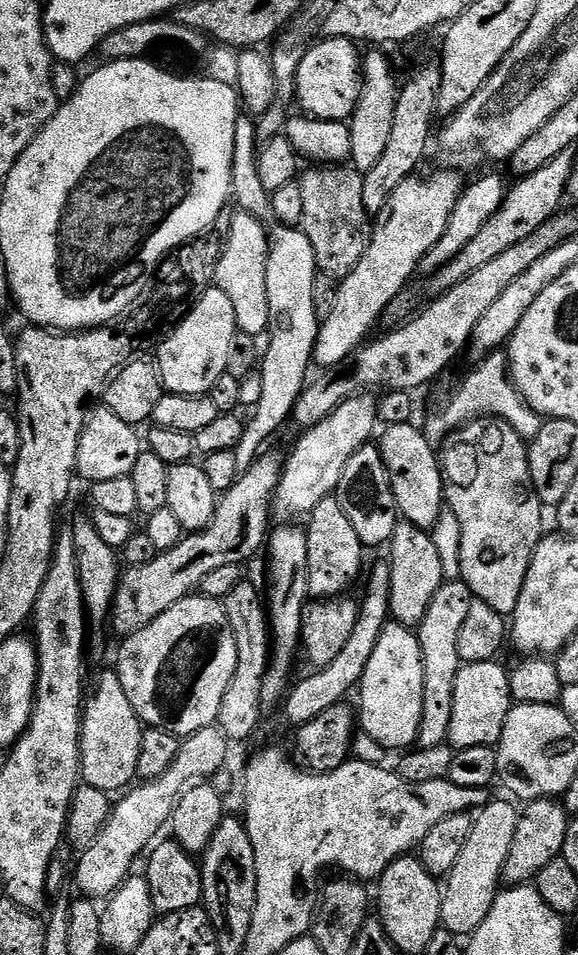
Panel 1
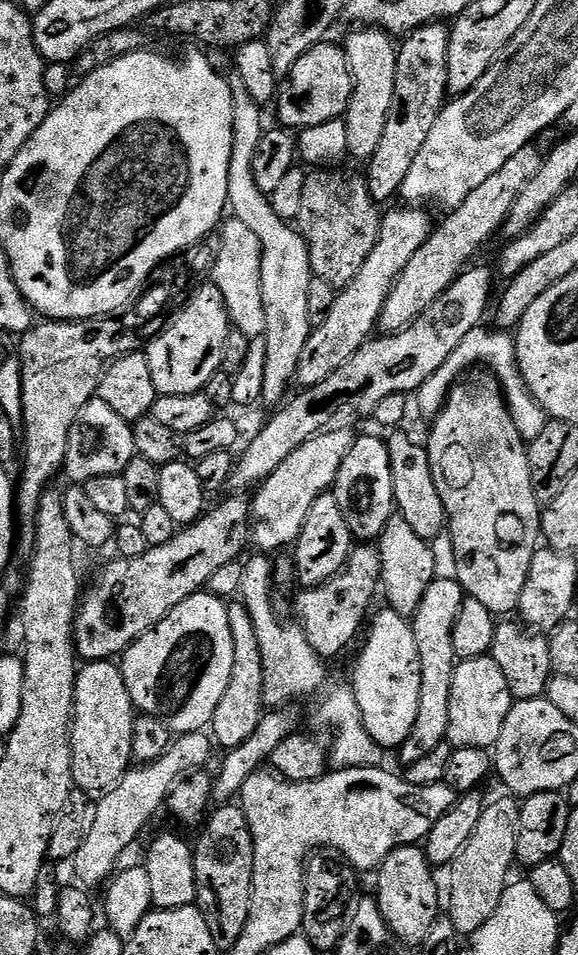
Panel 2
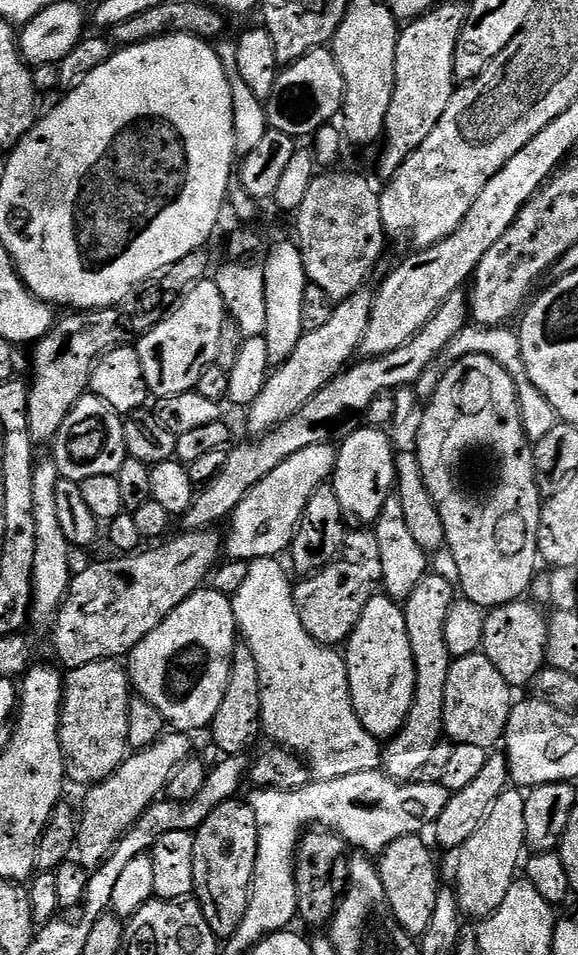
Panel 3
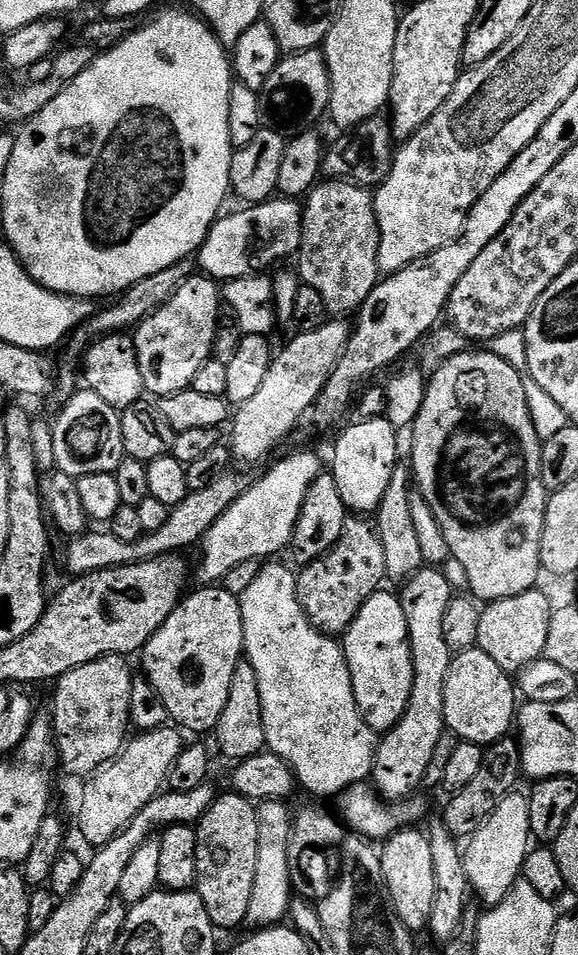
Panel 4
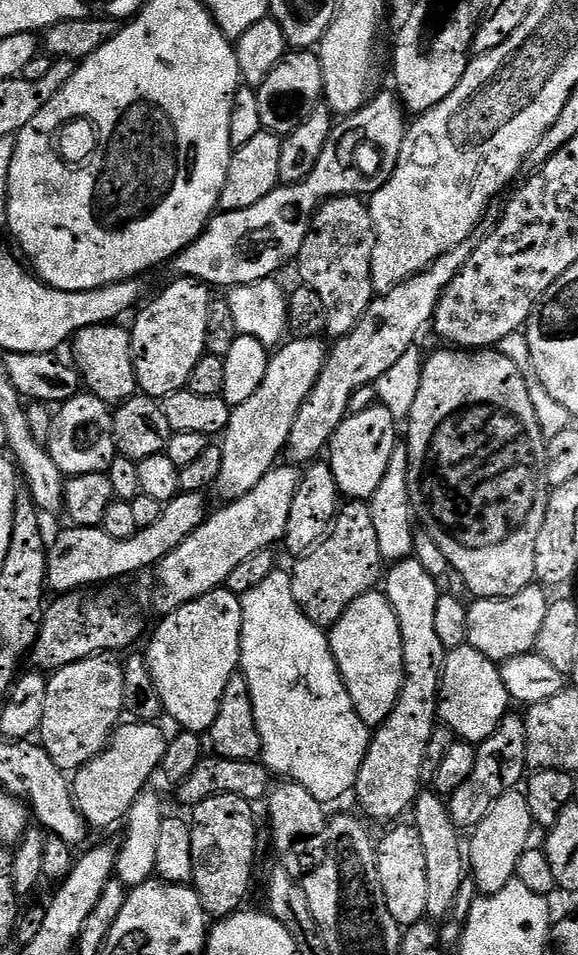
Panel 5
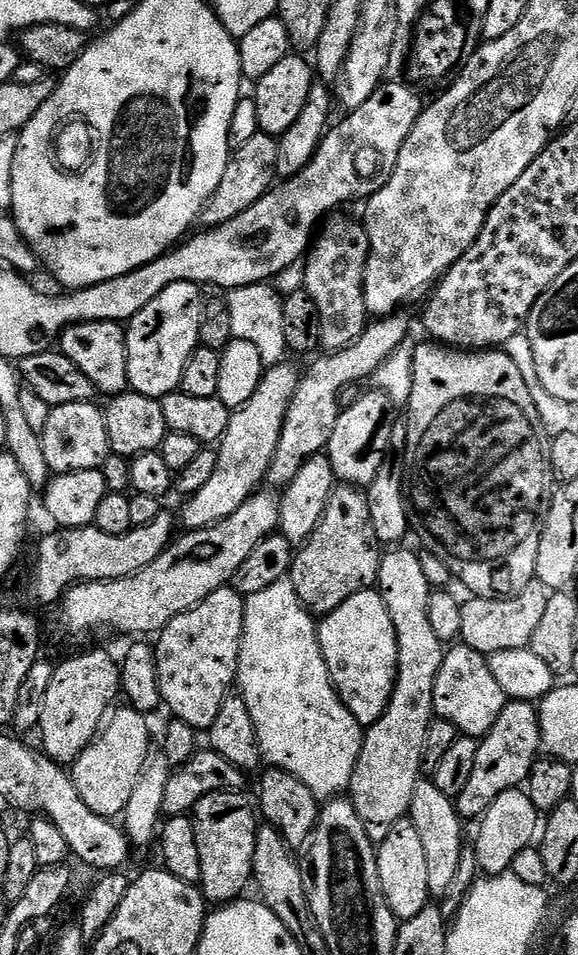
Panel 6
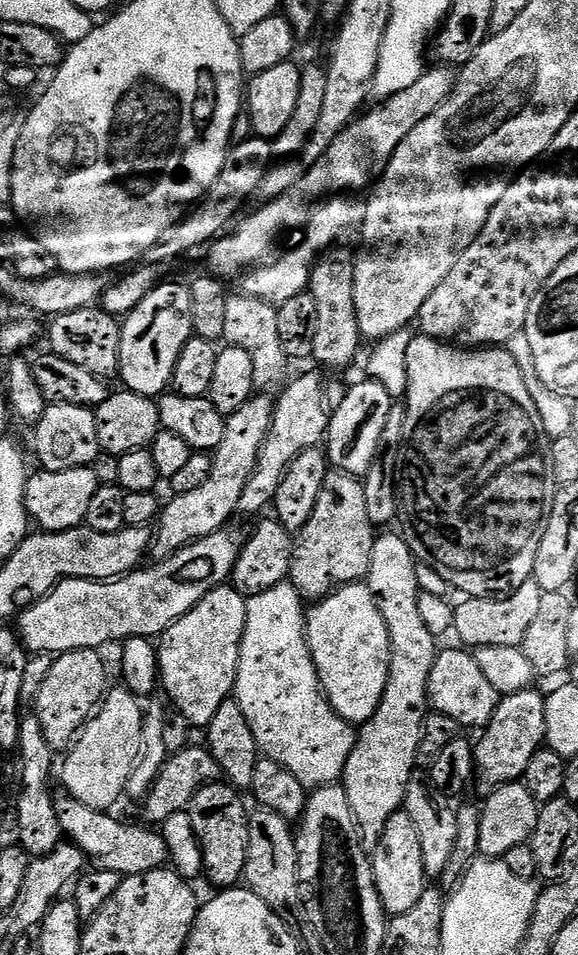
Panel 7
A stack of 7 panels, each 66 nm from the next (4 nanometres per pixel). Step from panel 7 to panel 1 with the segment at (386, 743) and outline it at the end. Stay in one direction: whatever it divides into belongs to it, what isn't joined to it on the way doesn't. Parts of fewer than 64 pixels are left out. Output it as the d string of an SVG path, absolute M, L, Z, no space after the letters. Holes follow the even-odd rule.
M463 580L447 581L440 587L438 594L434 594L434 602L430 602L426 618L422 618L422 622L418 625L424 671L419 747L429 748L447 741L450 714L454 714L454 682L458 678L458 670L462 663L458 654L458 636L462 631L462 624L466 622L466 614L470 611L473 599L470 586Z

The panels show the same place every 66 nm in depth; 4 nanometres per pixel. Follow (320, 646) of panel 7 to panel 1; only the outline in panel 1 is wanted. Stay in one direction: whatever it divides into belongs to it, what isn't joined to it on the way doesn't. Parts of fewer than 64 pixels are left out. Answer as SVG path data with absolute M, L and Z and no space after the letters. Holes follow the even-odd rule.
M390 622L382 630L378 638L378 646L374 646L374 654L366 665L366 674L362 674L358 685L358 724L363 735L378 742L385 750L400 748L408 750L420 739L422 726L422 690L424 689L424 671L422 670L422 650L419 635L413 629Z

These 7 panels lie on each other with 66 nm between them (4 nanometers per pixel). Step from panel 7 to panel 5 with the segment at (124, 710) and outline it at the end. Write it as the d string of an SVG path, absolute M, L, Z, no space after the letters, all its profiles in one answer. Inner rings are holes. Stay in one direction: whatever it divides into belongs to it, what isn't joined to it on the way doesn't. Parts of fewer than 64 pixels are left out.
M124 722L117 727L109 745L102 754L98 754L86 766L82 766L71 777L72 795L76 797L76 809L84 815L84 820L93 829L112 828L123 821L134 806L141 792L149 787L148 779L161 771L169 737L164 736L156 722Z

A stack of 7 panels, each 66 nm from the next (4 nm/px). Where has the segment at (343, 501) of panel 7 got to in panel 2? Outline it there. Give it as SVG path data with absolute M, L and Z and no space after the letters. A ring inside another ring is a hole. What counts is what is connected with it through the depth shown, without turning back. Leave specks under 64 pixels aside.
M360 542L353 547L350 558L338 574L316 588L297 591L295 619L317 654L325 658L340 656L355 642L356 635L358 640L373 611L372 599L381 591L381 574L379 547L372 542Z

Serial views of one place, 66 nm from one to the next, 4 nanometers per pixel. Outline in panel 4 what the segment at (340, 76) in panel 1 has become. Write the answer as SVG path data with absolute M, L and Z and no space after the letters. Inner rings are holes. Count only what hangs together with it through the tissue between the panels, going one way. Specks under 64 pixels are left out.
M311 50L297 52L296 55L285 55L281 59L280 65L274 70L274 74L270 74L270 78L266 82L264 89L259 92L260 111L263 119L266 121L267 127L274 128L276 131L285 134L299 134L315 129L317 127L316 123L323 116L325 119L331 93L332 83L330 82L328 67L324 61L323 51Z

